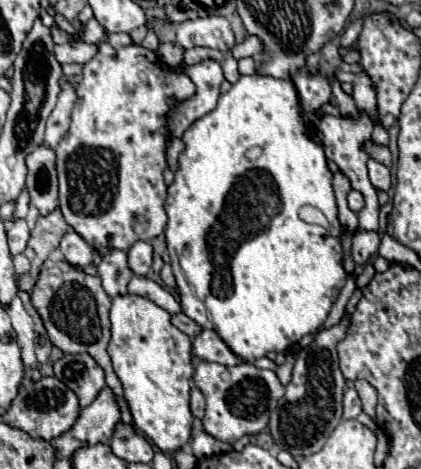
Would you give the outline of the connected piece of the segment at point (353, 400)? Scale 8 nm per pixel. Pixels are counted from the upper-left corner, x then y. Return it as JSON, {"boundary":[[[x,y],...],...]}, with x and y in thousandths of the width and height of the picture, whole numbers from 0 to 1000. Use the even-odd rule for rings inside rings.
{"boundary":[[[822,829],[812,864],[817,864],[812,893],[846,893],[860,881],[860,859],[855,859],[855,846],[850,846],[846,829]]]}

